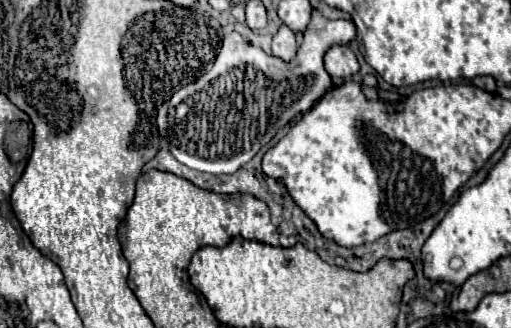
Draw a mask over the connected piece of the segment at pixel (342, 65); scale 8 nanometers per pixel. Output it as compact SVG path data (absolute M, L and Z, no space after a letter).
M350 47L330 49L328 57L324 57L324 63L326 63L326 71L332 77L340 77L340 79L350 79L360 71L360 65L354 53L350 51Z

